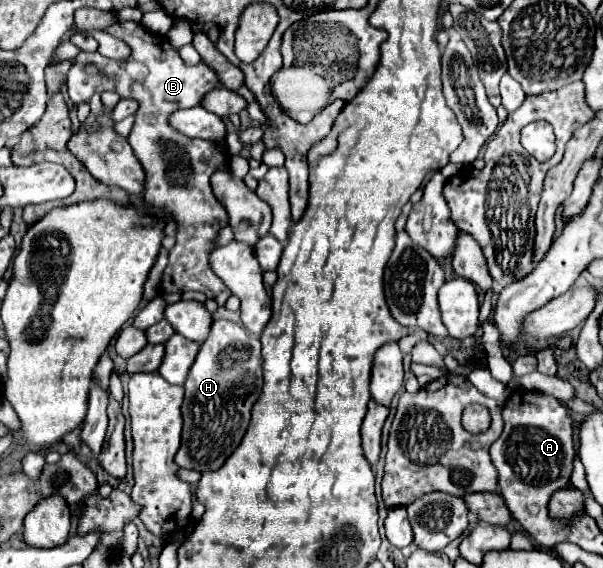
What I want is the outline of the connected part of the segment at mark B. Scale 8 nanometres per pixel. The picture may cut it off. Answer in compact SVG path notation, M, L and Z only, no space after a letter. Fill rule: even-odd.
M114 22L106 28L106 32L118 38L122 36L122 40L126 40L126 44L132 48L132 56L128 62L118 62L104 58L98 52L78 52L66 78L70 100L80 104L90 100L90 88L110 88L120 98L134 98L138 102L128 144L146 172L144 202L168 212L176 220L176 244L168 252L168 274L164 270L160 288L164 294L198 290L208 298L214 298L218 306L224 306L232 292L212 272L208 258L216 250L218 232L228 226L228 212L214 196L210 176L216 170L228 170L228 154L224 154L224 148L212 140L190 138L170 126L170 116L174 110L200 104L206 92L220 86L220 80L204 62L186 66L166 36L148 32L140 22ZM86 62L96 62L106 78L84 74Z

